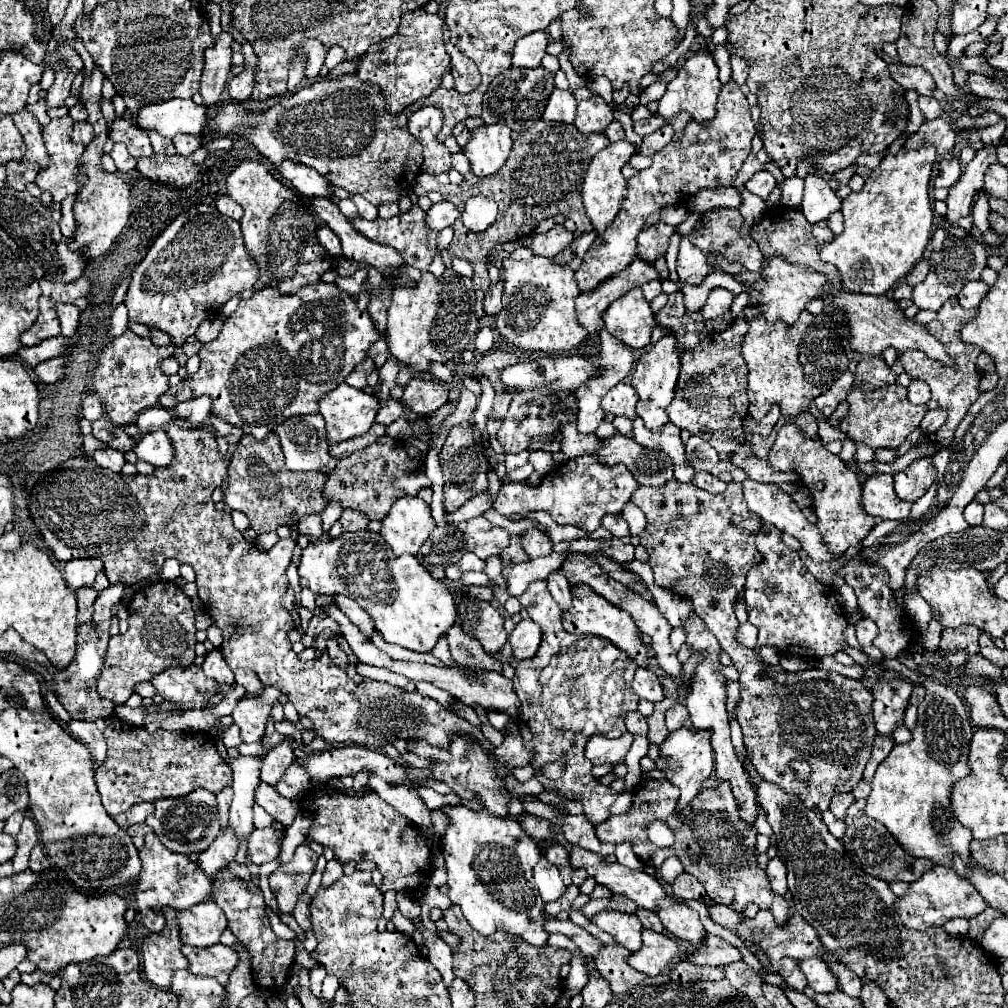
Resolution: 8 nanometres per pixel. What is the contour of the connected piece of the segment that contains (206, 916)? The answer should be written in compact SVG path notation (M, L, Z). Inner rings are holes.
M207 900L201 904L195 904L187 910L181 910L177 914L179 920L179 934L183 944L209 948L219 942L219 936L227 928L227 918L215 902Z

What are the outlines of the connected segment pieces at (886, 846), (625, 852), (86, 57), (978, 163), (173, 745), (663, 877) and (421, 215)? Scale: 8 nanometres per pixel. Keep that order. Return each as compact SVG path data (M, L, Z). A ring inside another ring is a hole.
M855 800L855 804L847 810L845 814L845 836L843 836L843 846L847 850L847 854L851 856L851 860L863 868L867 874L879 878L879 880L885 880L885 882L915 882L923 872L931 870L935 864L927 858L911 858L909 854L905 854L905 850L897 844L897 840L887 832L887 828L873 820L873 818L867 818L865 814L865 800Z
M617 844L615 848L615 856L619 858L621 864L625 864L627 868L641 868L641 860L635 856L635 852L631 850L631 844Z
M76 38L75 50L83 60L86 74L89 75L91 73L91 70L93 70L95 63L87 49L85 48L83 42L79 38Z
M985 144L981 150L977 150L975 158L965 166L959 182L955 186L951 186L949 196L945 200L947 204L947 220L951 220L953 224L957 224L957 220L961 216L971 214L973 202L977 192L983 188L983 174L987 170L987 166L997 162L997 150L995 144Z
M107 718L105 724L107 760L97 768L95 782L109 816L117 816L139 802L187 796L197 788L219 794L223 788L231 786L231 766L217 754L211 734L169 730L149 734L145 728L129 726L119 718Z
M671 856L671 858L657 870L657 880L672 884L681 872L683 872L683 864L681 864L678 858Z
M413 204L411 209L407 210L405 214L403 212L399 214L401 220L393 220L393 218L391 220L381 220L381 218L377 218L377 220L369 222L369 220L363 220L361 216L353 216L351 224L365 238L369 238L369 240L373 240L377 244L385 244L385 246L395 248L409 266L419 268L419 270L425 272L429 268L429 264L433 262L433 258L437 256L437 232L427 226L425 215L426 212L418 204Z

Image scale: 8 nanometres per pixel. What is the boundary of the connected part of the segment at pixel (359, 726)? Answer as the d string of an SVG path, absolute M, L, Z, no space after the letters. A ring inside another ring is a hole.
M169 422L169 424L165 426L165 432L167 432L167 436L171 438L171 444L175 446L175 458L171 460L171 466L155 468L155 472L153 472L151 476L141 476L141 474L135 474L135 476L115 474L115 472L111 472L111 470L103 470L101 466L95 466L97 462L95 462L93 458L89 458L89 456L85 456L85 454L79 454L79 456L73 456L73 458L65 460L61 468L57 468L57 470L53 470L51 474L43 476L43 478L33 486L31 496L29 496L29 512L31 512L31 518L33 518L35 526L37 526L39 532L41 532L41 538L43 538L45 546L55 554L55 558L57 558L59 562L69 562L69 560L75 560L75 558L101 558L103 564L105 564L105 576L109 578L109 582L111 582L111 584L123 582L125 586L133 586L133 584L137 584L137 582L141 582L141 580L145 580L145 578L149 578L149 576L153 576L153 574L161 572L163 562L165 562L167 558L177 558L181 564L187 562L187 564L193 566L193 570L195 570L195 574L197 574L195 584L197 584L197 588L199 588L199 598L201 598L201 602L203 602L205 612L213 618L213 624L219 626L221 632L223 632L223 644L221 644L219 652L221 652L223 658L227 660L229 668L231 668L231 670L235 670L235 668L251 668L251 670L257 672L257 676L259 676L259 680L263 682L263 686L275 686L275 688L279 688L283 694L287 694L287 696L289 696L289 702L295 706L295 710L297 710L299 714L311 718L311 722L315 724L317 734L319 734L321 738L325 738L327 742L331 742L331 744L361 744L361 746L365 746L365 748L379 750L379 748L387 746L389 740L393 740L393 738L397 736L397 738L403 738L403 740L421 740L421 738L423 738L423 740L427 740L427 742L433 744L433 746L445 748L445 746L449 744L449 734L461 734L461 732L463 732L463 734L469 734L471 738L479 740L479 742L483 744L483 748L489 752L491 762L497 764L497 762L493 760L493 758L495 758L495 756L493 756L493 748L491 748L489 742L485 742L481 730L475 728L475 726L471 726L467 720L457 718L455 712L443 708L443 706L437 704L435 700L423 698L419 692L403 692L403 690L399 690L399 688L395 688L395 686L381 684L381 682L375 682L375 680L363 680L363 684L355 686L353 680L351 680L339 666L335 666L327 654L323 654L319 660L301 662L301 660L297 658L297 654L291 650L291 642L289 642L289 638L287 638L287 634L289 634L289 630L291 630L293 618L291 618L291 614L281 606L281 596L287 592L287 576L285 576L285 570L287 570L287 566L289 566L289 562L291 562L291 554L293 554L295 542L293 542L291 538L279 540L269 552L261 552L255 544L247 542L247 540L243 538L243 534L233 526L231 514L215 510L215 504L213 504L213 500L211 500L211 492L213 492L217 486L221 486L223 478L227 476L229 460L223 460L223 458L221 458L221 454L219 454L219 450L217 450L217 442L215 442L215 434L213 434L213 432L209 432L209 430L205 430L205 428L185 430L185 428L179 428L175 422Z

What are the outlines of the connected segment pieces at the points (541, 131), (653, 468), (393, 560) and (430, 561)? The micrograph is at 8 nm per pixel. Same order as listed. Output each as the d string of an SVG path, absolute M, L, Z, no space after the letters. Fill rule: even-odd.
M539 120L531 130L525 132L513 132L513 150L505 162L505 166L493 174L479 178L471 172L463 176L463 182L459 186L447 184L447 186L431 186L431 184L417 184L417 190L423 188L427 192L429 188L435 188L437 192L443 194L445 200L453 202L461 212L465 208L467 198L483 194L487 198L493 198L499 204L499 214L495 224L489 226L489 230L473 236L459 236L461 232L461 220L455 222L451 228L455 232L453 242L449 244L449 252L455 258L463 258L471 262L475 274L475 298L476 304L473 308L478 318L483 318L483 299L487 288L489 288L489 276L485 272L485 258L489 250L497 244L513 242L523 236L529 236L537 228L537 224L545 218L563 214L565 218L571 218L579 232L591 232L591 220L587 218L581 202L581 184L587 172L587 166L591 158L609 146L609 138L605 134L581 134L573 124L563 124L563 122L545 122Z
M623 434L605 438L595 456L599 462L609 466L625 464L641 486L663 486L665 480L673 478L671 464L659 468L659 458L655 452L639 446L633 438L627 438Z
M345 532L333 540L309 544L299 560L299 584L315 594L345 594L353 598L371 616L385 642L415 652L431 652L457 618L447 584L435 580L415 556L395 556L387 542L373 532L369 532L369 538L367 532Z
M477 516L473 520L467 522L459 522L459 524L447 524L447 526L435 526L435 530L429 534L429 542L431 542L431 552L427 556L423 556L423 566L449 566L459 562L459 556L465 552L475 552L481 560L487 560L489 556L499 556L507 546L509 546L509 534L491 524L487 518Z

